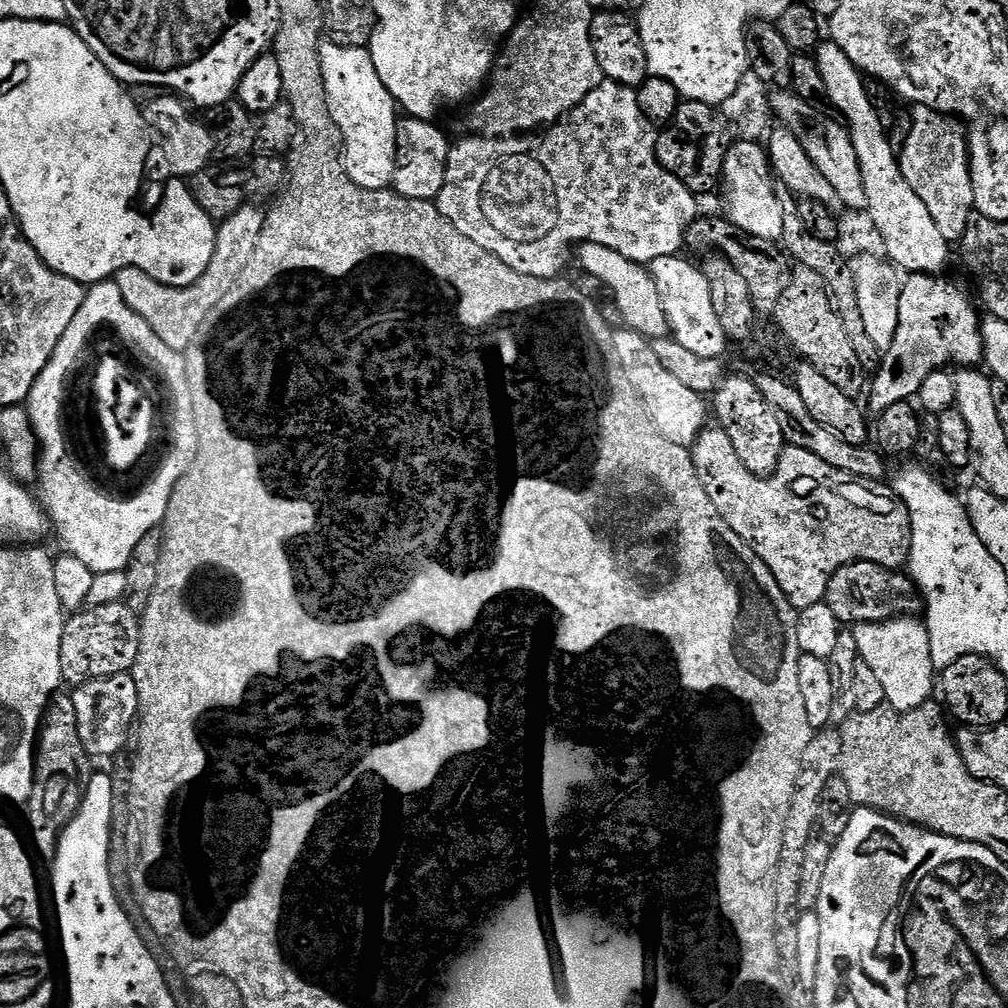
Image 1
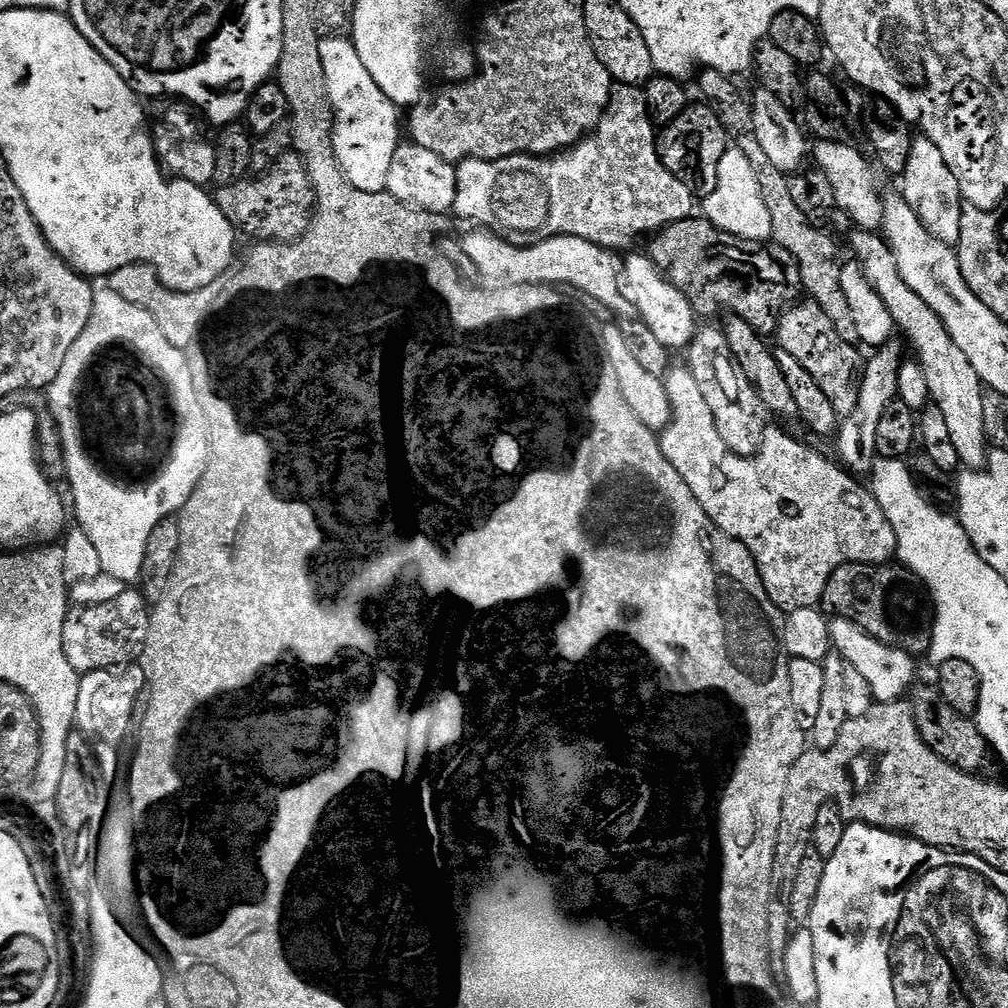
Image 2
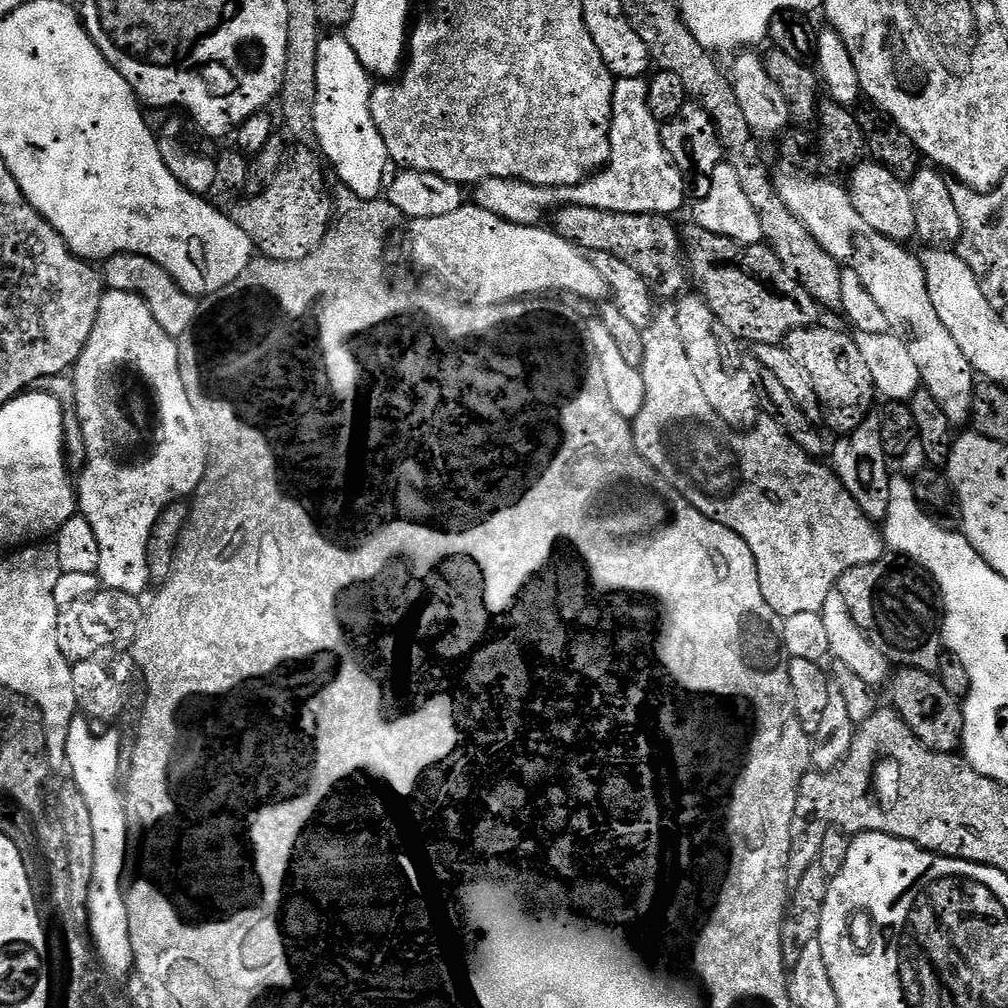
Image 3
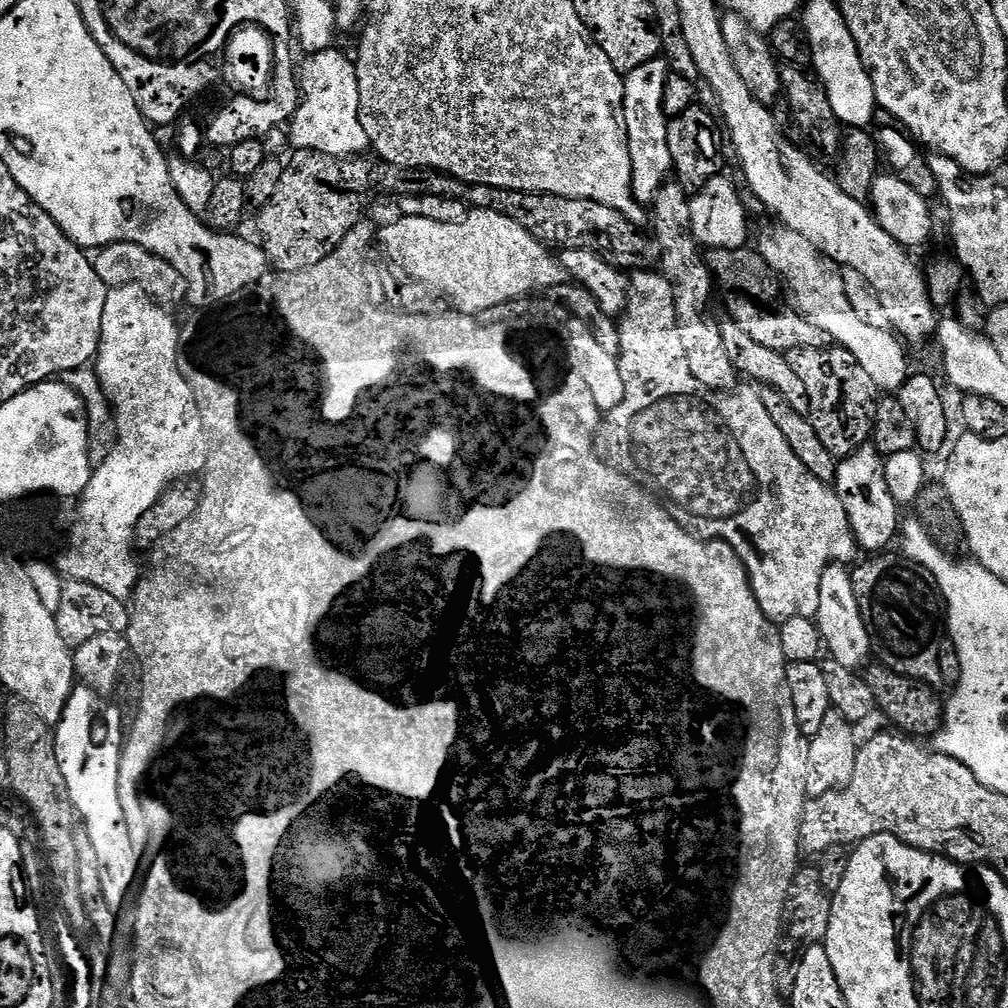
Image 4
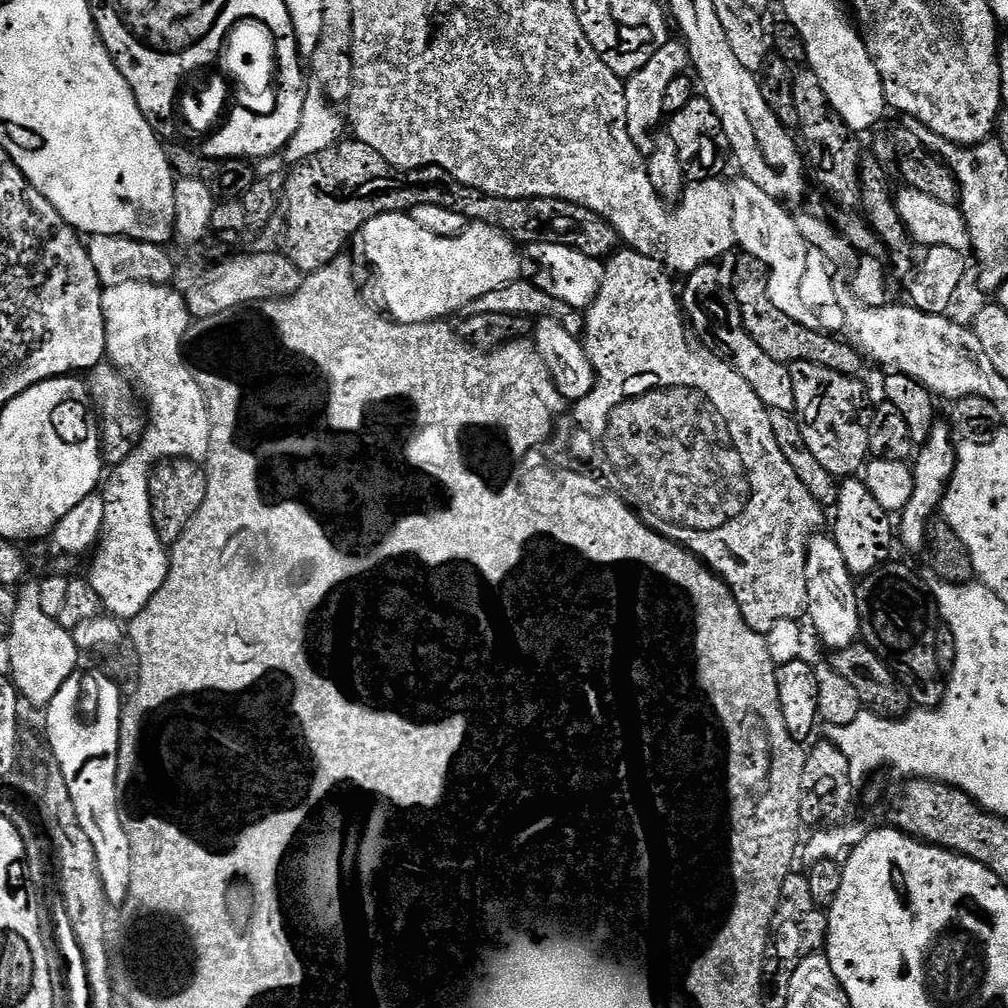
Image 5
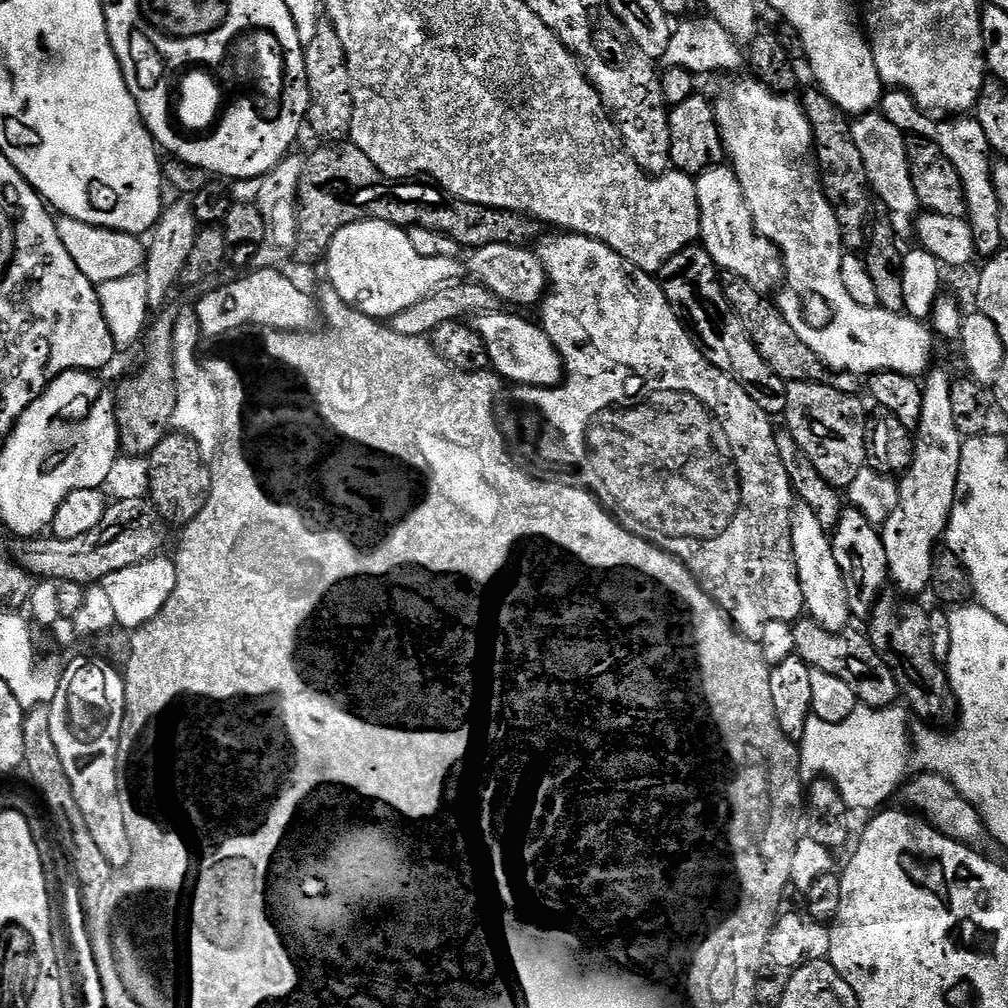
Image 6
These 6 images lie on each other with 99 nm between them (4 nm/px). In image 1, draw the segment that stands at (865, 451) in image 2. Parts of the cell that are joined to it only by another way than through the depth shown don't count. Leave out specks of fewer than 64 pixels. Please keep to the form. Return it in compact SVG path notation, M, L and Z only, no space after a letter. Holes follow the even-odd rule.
M912 274L907 279L900 285L894 342L883 352L874 372L876 377L873 380L871 377L866 388L866 408L872 414L919 397L924 381L935 372L947 369L947 364L976 366L984 358L984 342L980 338L982 320L976 317L974 300L972 305L971 298L945 278Z

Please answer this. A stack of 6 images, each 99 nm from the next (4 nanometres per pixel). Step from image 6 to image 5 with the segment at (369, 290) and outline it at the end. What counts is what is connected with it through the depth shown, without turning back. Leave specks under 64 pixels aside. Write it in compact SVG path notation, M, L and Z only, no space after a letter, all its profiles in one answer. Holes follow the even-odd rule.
M391 212L370 218L360 227L358 241L364 251L364 260L372 267L376 275L376 288L384 299L383 311L399 324L427 324L448 318L451 312L459 308L467 309L482 294L498 290L507 284L521 279L522 260L518 248L504 233L488 224L469 223L462 234L457 236L439 236L422 230L407 212Z

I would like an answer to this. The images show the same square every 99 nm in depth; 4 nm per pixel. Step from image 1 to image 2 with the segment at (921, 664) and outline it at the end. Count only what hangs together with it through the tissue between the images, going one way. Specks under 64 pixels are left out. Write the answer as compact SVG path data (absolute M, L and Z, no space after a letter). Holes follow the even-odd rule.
M839 618L831 621L829 638L831 647L839 652L845 664L858 670L858 674L862 674L862 678L866 678L875 703L889 704L895 700L905 699L906 693L913 687L912 679L916 676L917 661L909 652L903 652L901 648L892 648L889 644L878 642L878 638L866 634L854 622Z

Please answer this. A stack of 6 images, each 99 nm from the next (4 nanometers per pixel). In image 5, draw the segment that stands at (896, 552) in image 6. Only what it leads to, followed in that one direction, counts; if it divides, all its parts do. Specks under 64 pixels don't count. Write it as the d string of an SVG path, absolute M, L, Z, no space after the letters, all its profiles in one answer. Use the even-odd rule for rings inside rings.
M938 422L930 430L930 438L919 445L911 465L913 474L913 494L906 506L898 513L898 540L905 544L910 551L916 552L925 547L928 538L928 521L937 515L941 502L944 501L944 489L952 479L956 469L957 445L954 441L954 432L947 423Z

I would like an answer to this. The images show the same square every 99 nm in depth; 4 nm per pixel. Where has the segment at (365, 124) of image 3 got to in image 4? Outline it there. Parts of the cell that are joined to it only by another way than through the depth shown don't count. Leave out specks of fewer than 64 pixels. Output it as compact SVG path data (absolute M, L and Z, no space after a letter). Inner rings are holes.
M333 46L305 55L304 65L299 65L298 87L301 97L290 121L291 147L318 150L322 154L341 158L356 158L367 153L370 145L358 114L356 65L351 55L347 56L338 49L339 47Z

